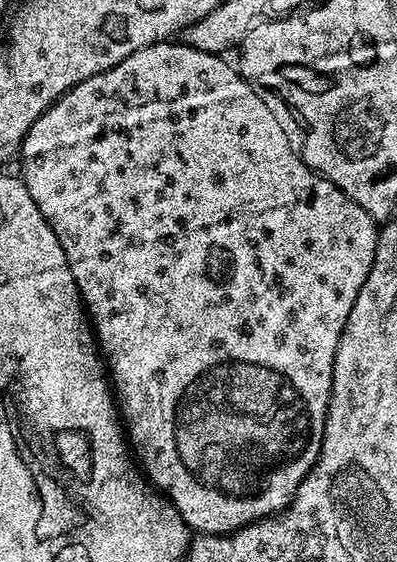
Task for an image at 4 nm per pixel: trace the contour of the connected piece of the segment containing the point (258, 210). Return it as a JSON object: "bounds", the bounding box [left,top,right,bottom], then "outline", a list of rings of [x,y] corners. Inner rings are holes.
{"bounds":[18,39,378,535],"outline":[[[169,39],[160,41],[150,47],[142,47],[142,51],[134,51],[122,63],[110,67],[110,71],[102,71],[90,79],[80,81],[73,89],[66,90],[57,101],[40,114],[40,118],[28,128],[28,133],[20,142],[18,150],[18,162],[20,170],[18,176],[24,182],[26,191],[30,191],[30,199],[42,211],[46,223],[54,231],[58,243],[62,243],[62,251],[66,251],[66,259],[70,271],[74,275],[74,283],[80,292],[81,302],[86,306],[90,324],[98,338],[98,348],[110,370],[110,384],[114,390],[114,396],[118,402],[122,421],[130,430],[130,449],[138,462],[139,468],[145,477],[159,492],[163,493],[172,506],[182,515],[182,519],[188,524],[189,530],[200,535],[227,535],[243,525],[252,521],[260,521],[264,517],[270,517],[273,513],[281,513],[292,502],[302,479],[306,477],[312,465],[320,454],[320,444],[324,438],[324,420],[328,418],[328,399],[332,394],[332,368],[334,367],[334,355],[340,342],[342,331],[346,327],[346,319],[350,315],[350,307],[354,307],[354,299],[366,283],[366,275],[370,275],[370,267],[374,263],[374,251],[378,236],[378,222],[354,199],[350,199],[333,181],[328,181],[321,174],[316,173],[293,149],[282,131],[278,119],[274,119],[270,107],[258,99],[255,91],[244,82],[235,68],[232,69],[224,62],[223,56],[206,51],[198,51],[194,47],[177,43]]]}

